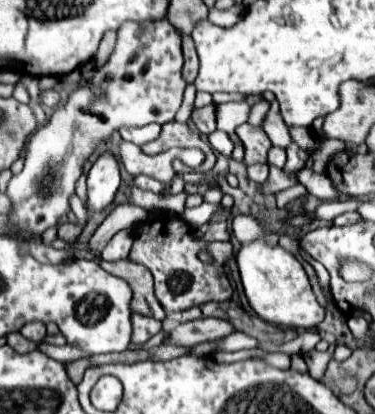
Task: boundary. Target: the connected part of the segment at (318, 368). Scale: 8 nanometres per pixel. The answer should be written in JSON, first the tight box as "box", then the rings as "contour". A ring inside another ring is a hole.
{"box":[303,350,331,380],"contour":[[[309,350],[303,354],[307,366],[309,366],[309,374],[315,378],[315,380],[321,380],[329,360],[331,360],[331,354],[329,352],[317,352],[317,350]]]}

